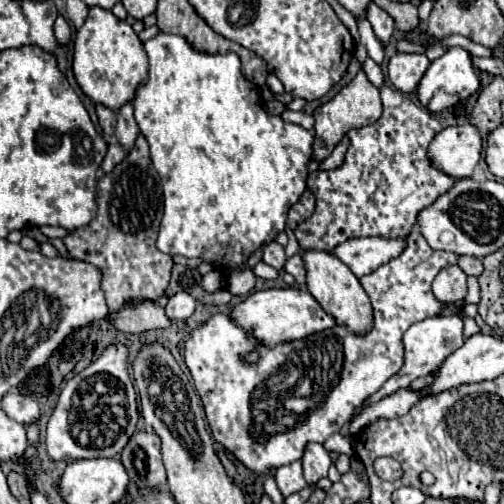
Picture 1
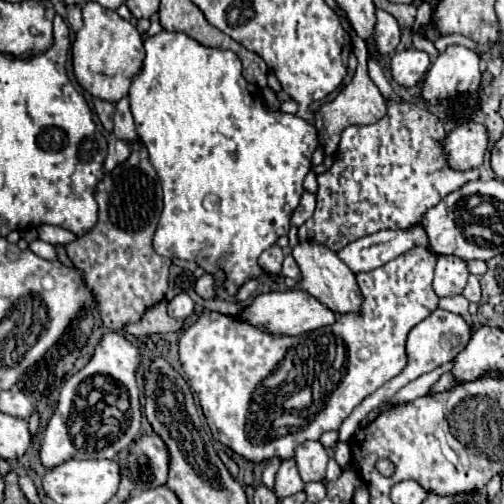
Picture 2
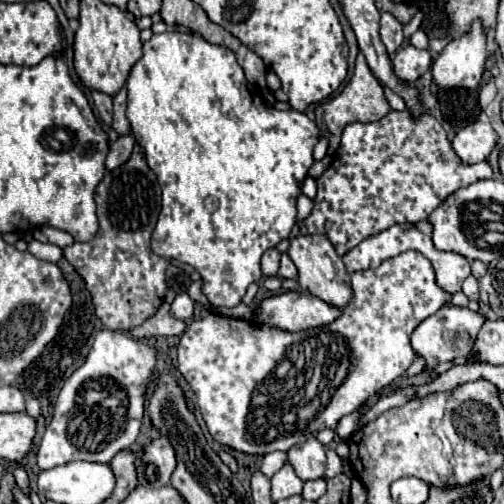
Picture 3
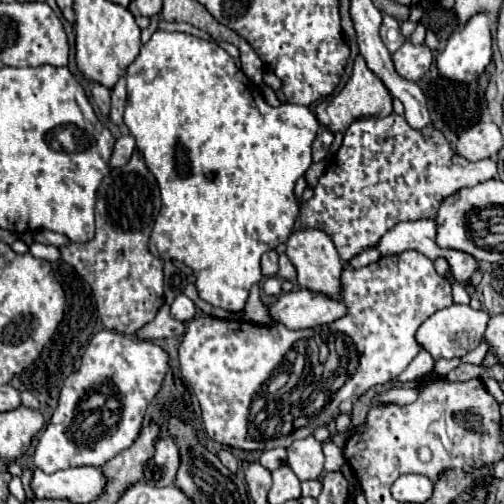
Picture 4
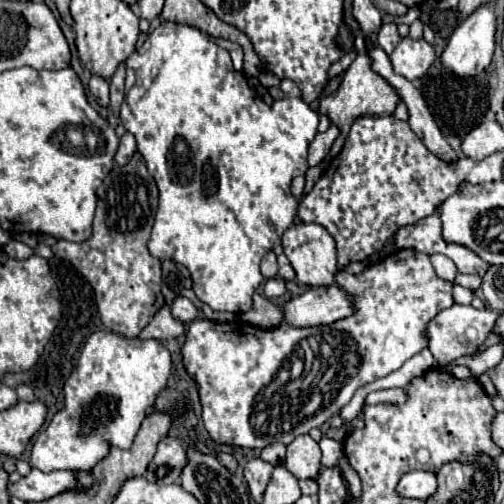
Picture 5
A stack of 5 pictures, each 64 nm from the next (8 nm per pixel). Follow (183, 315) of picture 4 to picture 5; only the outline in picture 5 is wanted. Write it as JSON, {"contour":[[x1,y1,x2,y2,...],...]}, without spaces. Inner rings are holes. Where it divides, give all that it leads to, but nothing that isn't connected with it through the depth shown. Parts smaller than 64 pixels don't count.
{"contour":[[178,296,178,298,174,300,174,304,172,304,172,316,174,316,176,320,188,324,188,322,192,322,192,320,198,316,198,310,196,310,196,306,194,306,188,298]]}

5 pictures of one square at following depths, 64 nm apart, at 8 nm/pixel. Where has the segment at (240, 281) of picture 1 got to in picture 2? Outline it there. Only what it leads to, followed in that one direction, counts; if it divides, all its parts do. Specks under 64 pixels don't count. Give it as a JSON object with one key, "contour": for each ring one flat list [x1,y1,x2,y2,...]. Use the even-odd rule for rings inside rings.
{"contour":[[252,278,252,280,246,280,246,282,244,282,244,284,238,288,238,292,236,292,236,298,238,298,240,302,244,302,244,300,252,298,254,290,256,290,256,280,254,280,254,278]]}

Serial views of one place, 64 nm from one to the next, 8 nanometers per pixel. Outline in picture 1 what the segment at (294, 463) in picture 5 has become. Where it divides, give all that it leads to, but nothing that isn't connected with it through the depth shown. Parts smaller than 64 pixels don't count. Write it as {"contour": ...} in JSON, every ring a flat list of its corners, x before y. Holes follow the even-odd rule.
{"contour":[[310,444,306,448,306,454,302,458,302,464,304,464,304,478,312,486,320,478,326,478,328,476,328,468,330,468,332,460,330,460,328,450,322,444]]}

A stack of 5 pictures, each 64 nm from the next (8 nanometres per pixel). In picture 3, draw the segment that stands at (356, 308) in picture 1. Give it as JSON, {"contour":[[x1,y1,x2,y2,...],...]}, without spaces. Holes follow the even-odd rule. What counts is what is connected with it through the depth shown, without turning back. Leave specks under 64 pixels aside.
{"contour":[[298,236,290,240,288,256,298,268,298,284,308,290,310,294,318,296,326,304,332,304,336,308,344,308,344,304,350,304,352,300,352,286,350,286,350,274,344,268,342,258,336,254,334,246,324,236]]}

